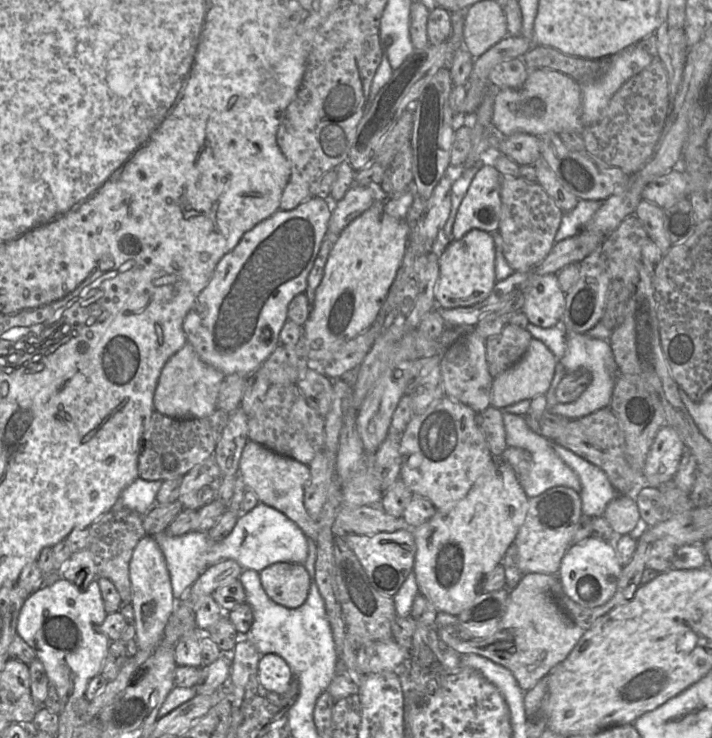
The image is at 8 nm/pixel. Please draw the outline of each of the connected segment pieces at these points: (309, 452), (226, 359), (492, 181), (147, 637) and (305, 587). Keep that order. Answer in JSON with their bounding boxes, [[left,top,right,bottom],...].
[[248,384,325,465],[184,196,331,376],[453,163,502,240],[129,535,177,651],[259,562,311,609]]

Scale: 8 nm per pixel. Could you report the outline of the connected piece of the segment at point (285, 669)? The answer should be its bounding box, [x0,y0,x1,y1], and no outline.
[258,653,293,694]

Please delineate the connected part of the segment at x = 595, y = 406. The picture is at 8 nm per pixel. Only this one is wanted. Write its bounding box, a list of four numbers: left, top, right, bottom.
[547,331,619,419]

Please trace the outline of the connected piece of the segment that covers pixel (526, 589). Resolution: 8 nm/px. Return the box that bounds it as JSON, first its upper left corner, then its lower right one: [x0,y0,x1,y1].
[452,574,586,691]

